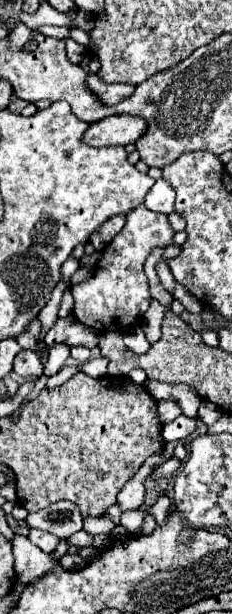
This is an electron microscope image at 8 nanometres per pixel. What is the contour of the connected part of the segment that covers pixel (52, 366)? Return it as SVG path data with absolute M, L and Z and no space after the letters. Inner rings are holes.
M66 344L52 346L50 348L50 360L44 366L43 374L47 376L55 375L68 358L70 358L70 346L66 346Z

